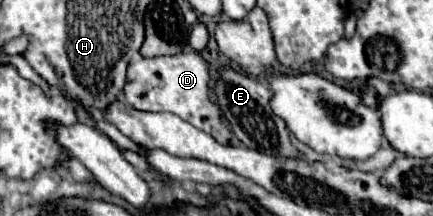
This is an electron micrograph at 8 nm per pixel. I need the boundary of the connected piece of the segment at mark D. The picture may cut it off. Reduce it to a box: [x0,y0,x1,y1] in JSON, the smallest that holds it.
[122,51,230,145]

